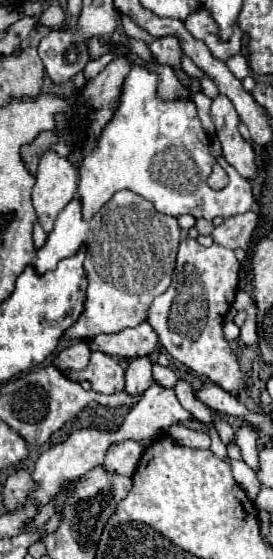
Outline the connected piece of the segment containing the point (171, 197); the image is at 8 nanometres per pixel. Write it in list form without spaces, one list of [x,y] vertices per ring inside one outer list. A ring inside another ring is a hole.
[[[134,65],[124,79],[120,107],[112,121],[102,129],[98,147],[84,157],[80,167],[80,201],[84,219],[90,219],[98,209],[120,189],[130,189],[152,201],[156,211],[172,217],[194,215],[212,221],[214,217],[232,217],[250,211],[254,203],[250,181],[242,179],[224,157],[212,157],[210,139],[202,129],[196,105],[192,99],[164,101],[156,93],[158,75],[146,67]],[[218,163],[230,177],[230,183],[216,191],[206,185],[212,165]]]

